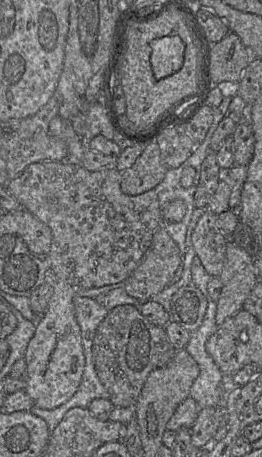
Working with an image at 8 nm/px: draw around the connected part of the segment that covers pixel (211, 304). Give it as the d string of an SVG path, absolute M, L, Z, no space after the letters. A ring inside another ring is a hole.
M209 299L200 327L190 333L189 341L184 348L199 367L199 374L191 386L189 397L196 401L200 410L205 407L225 410L227 395L231 388L241 387L231 385L231 377L223 376L213 358L206 351L206 342L218 327L216 309L217 302Z

